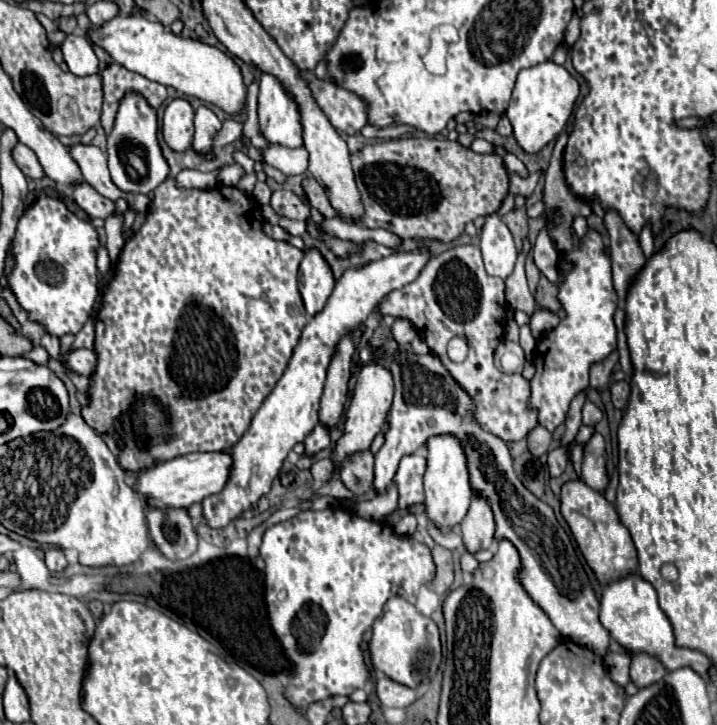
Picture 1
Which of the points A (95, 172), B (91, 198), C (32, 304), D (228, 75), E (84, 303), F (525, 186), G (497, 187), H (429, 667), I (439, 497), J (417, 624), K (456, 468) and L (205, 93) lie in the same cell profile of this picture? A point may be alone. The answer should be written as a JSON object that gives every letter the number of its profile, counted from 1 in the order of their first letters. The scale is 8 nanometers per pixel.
{"A":1,"B":2,"C":3,"D":4,"E":3,"F":5,"G":6,"H":7,"I":8,"J":7,"K":8,"L":4}

